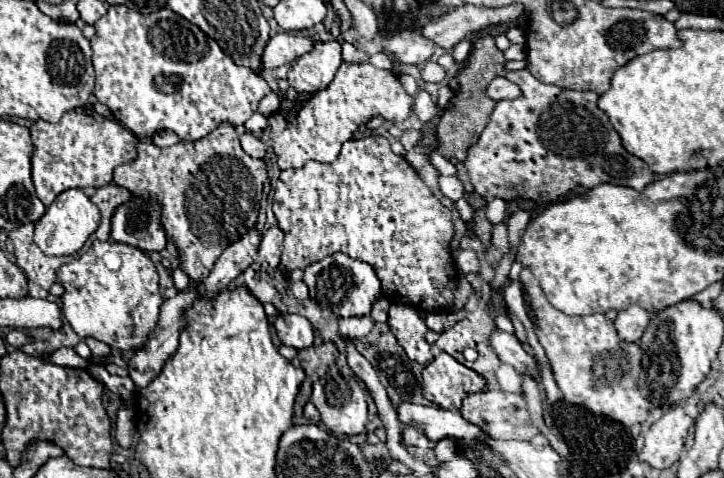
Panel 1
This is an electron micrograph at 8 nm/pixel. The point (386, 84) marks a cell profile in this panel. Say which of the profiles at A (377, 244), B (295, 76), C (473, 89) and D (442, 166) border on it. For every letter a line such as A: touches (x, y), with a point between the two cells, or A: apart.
A: touches (320, 162)
B: touches (329, 82)
C: apart
D: apart

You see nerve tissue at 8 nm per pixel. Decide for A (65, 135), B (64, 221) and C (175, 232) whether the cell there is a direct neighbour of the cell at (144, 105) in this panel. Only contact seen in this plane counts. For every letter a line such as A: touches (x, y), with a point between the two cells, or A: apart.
A: touches (128, 129)
B: apart
C: touches (209, 132)

